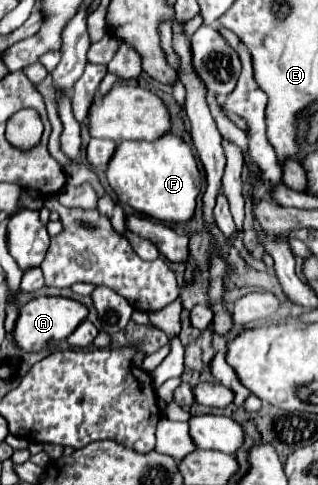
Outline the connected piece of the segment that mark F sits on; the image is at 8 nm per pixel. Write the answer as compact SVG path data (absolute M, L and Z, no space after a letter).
M173 132L155 142L119 144L107 166L107 180L121 204L159 222L181 224L191 220L201 192L201 174L191 146Z

